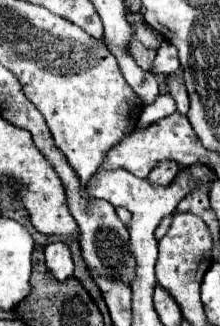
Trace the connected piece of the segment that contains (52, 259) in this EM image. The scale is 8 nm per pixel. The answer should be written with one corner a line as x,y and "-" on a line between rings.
54,241
46,247
46,265
48,269
54,273
54,277
58,281
64,281
68,277
72,277
74,265
72,265
72,257
70,257
70,247
64,241

